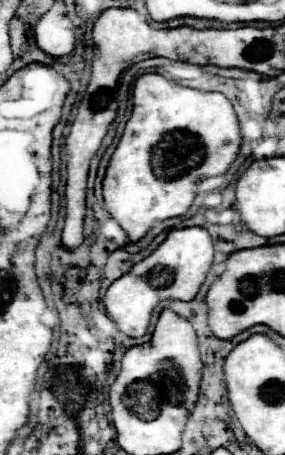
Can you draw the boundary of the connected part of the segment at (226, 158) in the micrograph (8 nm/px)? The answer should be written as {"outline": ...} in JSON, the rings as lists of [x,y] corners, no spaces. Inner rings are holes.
{"outline":[[[143,74],[133,88],[133,114],[125,126],[119,146],[107,166],[103,180],[103,198],[109,214],[121,224],[131,242],[139,242],[155,222],[183,216],[193,198],[197,196],[197,186],[201,180],[225,174],[227,168],[237,158],[241,146],[241,134],[233,104],[221,92],[203,92],[195,88],[185,88],[169,82],[161,74]],[[151,160],[157,162],[157,176],[153,172]]]}

